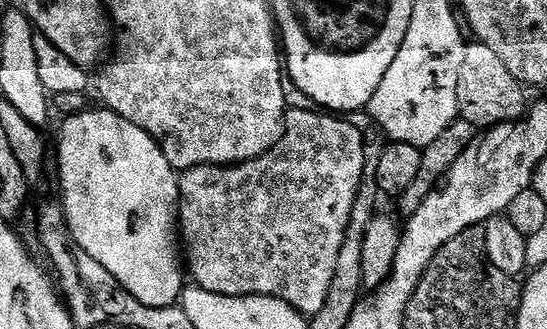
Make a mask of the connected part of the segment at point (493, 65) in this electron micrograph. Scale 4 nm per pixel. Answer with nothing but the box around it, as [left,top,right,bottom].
[458,41,526,129]

